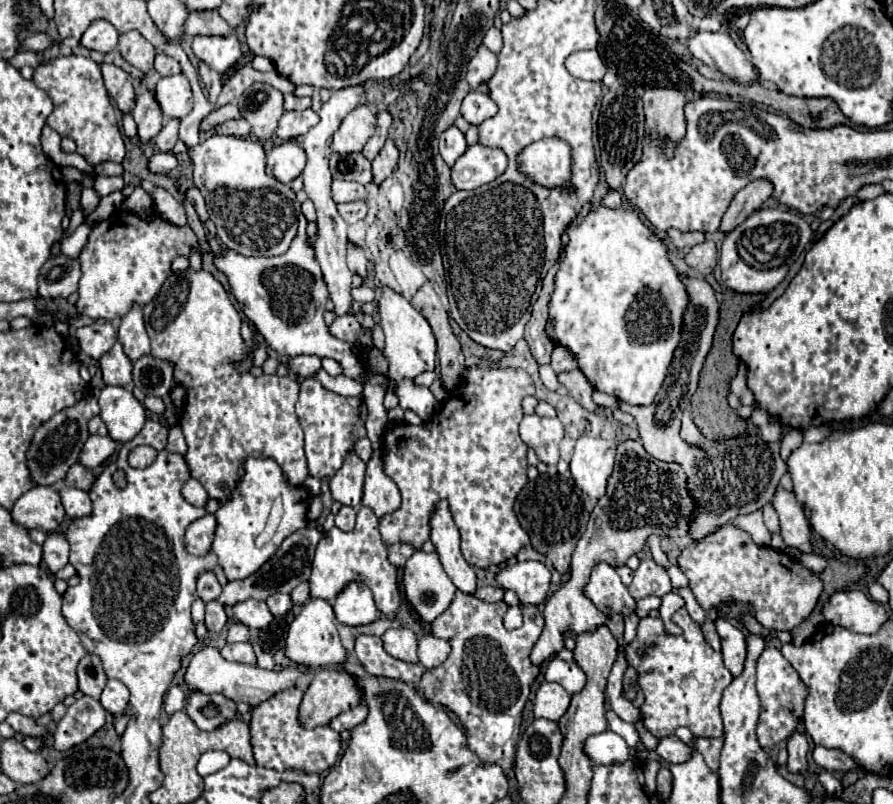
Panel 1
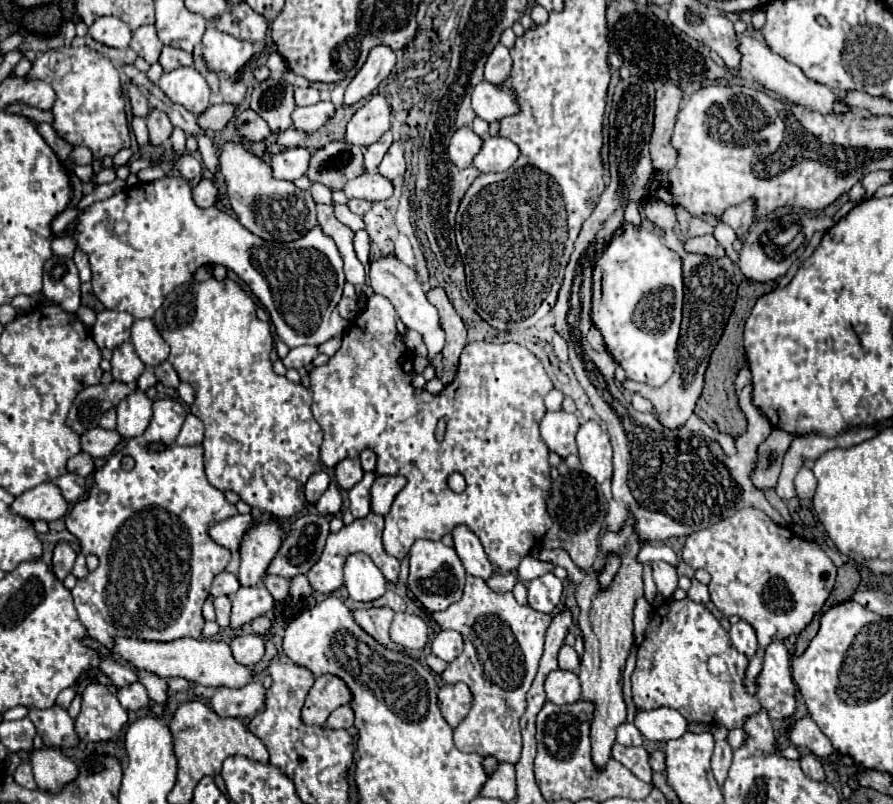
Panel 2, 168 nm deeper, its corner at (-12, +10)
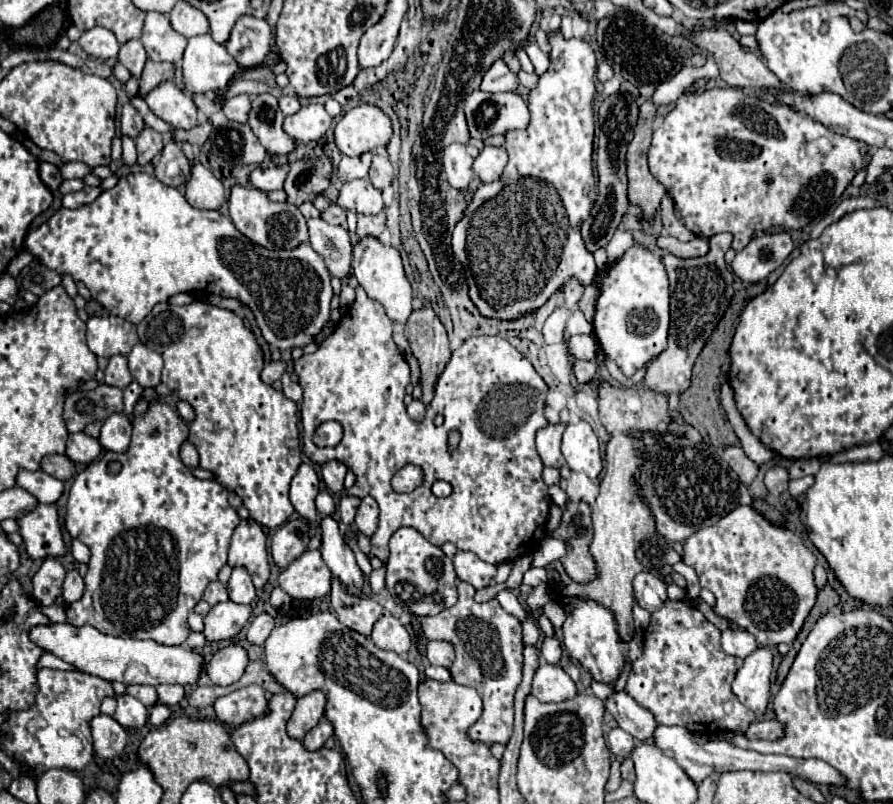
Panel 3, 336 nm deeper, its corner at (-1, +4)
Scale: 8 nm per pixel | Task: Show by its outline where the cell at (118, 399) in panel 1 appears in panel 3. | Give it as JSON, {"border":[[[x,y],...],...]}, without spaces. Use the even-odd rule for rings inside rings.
{"border":[[[125,412],[111,414],[101,428],[99,436],[101,446],[111,452],[125,452],[131,442],[131,422],[133,422],[131,414]]]}

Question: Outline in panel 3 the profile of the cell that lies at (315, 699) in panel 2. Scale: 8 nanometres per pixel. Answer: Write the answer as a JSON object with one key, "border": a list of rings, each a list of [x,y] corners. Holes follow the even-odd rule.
{"border":[[[315,690],[311,694],[297,698],[297,706],[295,706],[291,720],[287,724],[287,734],[291,738],[301,740],[323,718],[325,704],[327,704],[327,698],[321,690]]]}

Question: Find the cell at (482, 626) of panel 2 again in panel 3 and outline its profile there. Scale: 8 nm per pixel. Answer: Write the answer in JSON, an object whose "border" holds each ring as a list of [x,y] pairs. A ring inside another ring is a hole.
{"border":[[[457,582],[459,600],[455,606],[445,608],[437,616],[421,618],[421,628],[427,640],[447,640],[455,648],[455,662],[449,672],[453,680],[461,686],[473,686],[483,700],[483,714],[469,726],[467,736],[473,742],[483,742],[487,746],[507,744],[513,734],[513,696],[521,684],[523,674],[523,636],[521,622],[505,612],[493,598],[489,602],[477,604],[473,600],[475,588],[467,582]]]}

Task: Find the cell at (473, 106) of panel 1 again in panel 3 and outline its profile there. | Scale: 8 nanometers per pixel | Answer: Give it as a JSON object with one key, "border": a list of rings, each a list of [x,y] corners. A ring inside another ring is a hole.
{"border":[[[473,90],[465,100],[465,116],[469,134],[479,140],[493,134],[505,134],[507,130],[519,130],[529,124],[527,104],[515,92],[491,94]]]}

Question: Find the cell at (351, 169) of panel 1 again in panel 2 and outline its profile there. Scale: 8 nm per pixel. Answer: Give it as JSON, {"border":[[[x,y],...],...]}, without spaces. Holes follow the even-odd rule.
{"border":[[[344,140],[328,142],[316,150],[310,158],[306,176],[310,182],[320,182],[332,188],[344,188],[350,178],[356,178],[364,172],[364,152],[362,148],[348,144]]]}

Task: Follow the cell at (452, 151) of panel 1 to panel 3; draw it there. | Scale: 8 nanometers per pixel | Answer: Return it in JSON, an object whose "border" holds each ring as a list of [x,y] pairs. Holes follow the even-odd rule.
{"border":[[[455,142],[443,150],[443,168],[445,168],[447,180],[453,188],[459,188],[459,190],[467,188],[467,184],[473,178],[471,164],[473,164],[473,158],[467,154],[465,144]]]}

